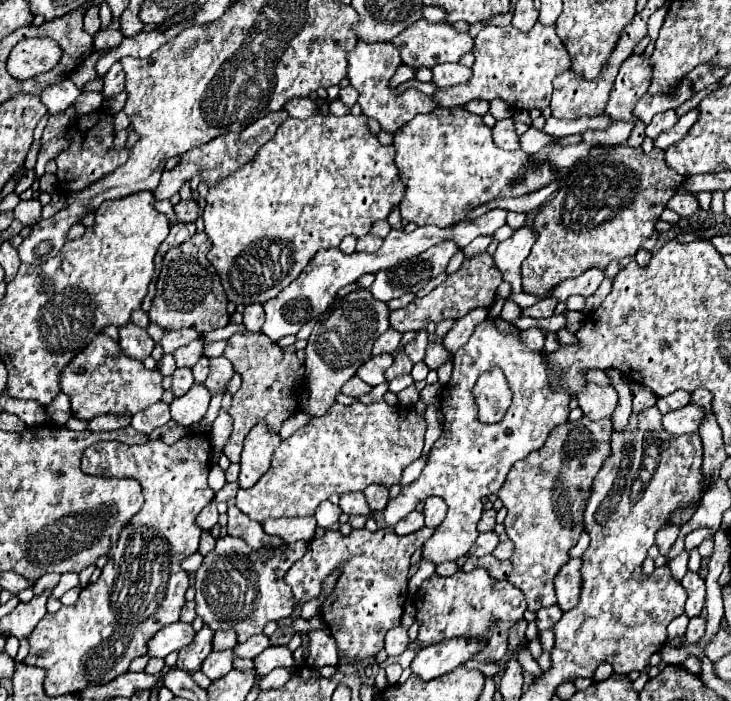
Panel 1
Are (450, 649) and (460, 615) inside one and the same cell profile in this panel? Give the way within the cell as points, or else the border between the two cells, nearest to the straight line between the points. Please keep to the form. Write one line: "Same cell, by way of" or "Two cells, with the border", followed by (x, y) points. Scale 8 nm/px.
Two cells, with the border (420, 648), (429, 647), (435, 644), (435, 642), (444, 642), (446, 639), (451, 638), (487, 637), (489, 643), (481, 652), (477, 652), (475, 658)

